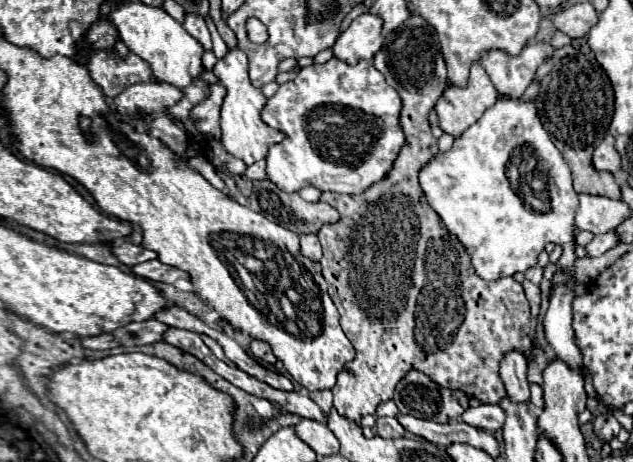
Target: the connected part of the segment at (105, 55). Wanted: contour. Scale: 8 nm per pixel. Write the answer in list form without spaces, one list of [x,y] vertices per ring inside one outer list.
[[[93,50],[87,66],[91,78],[101,86],[107,98],[115,98],[131,84],[149,82],[153,78],[151,66],[131,52],[127,58],[121,58],[115,50]]]

